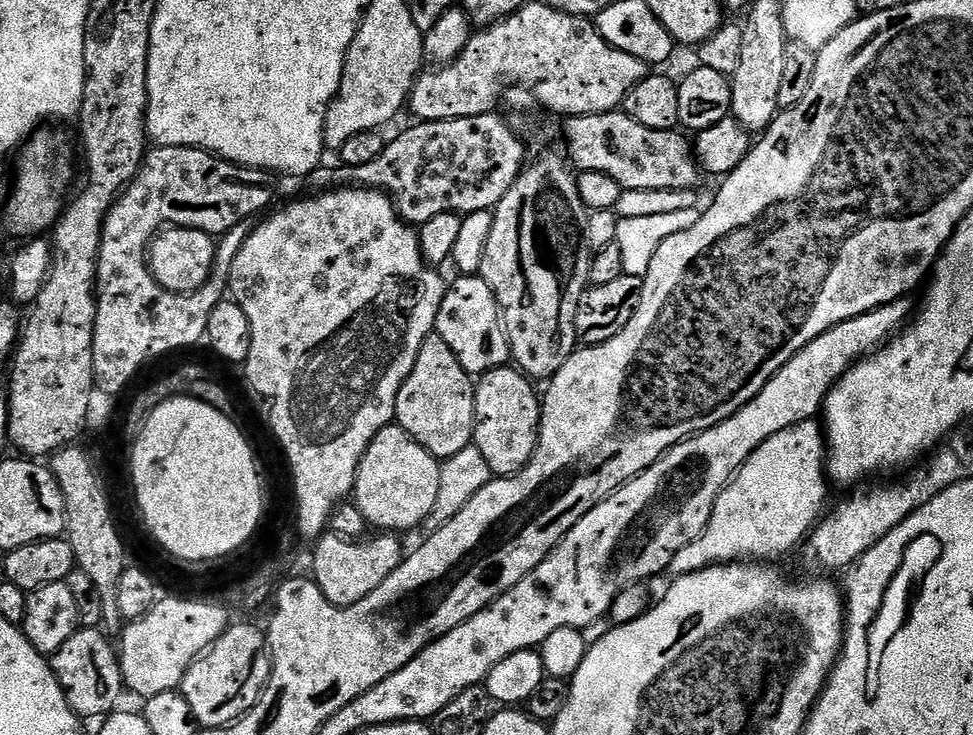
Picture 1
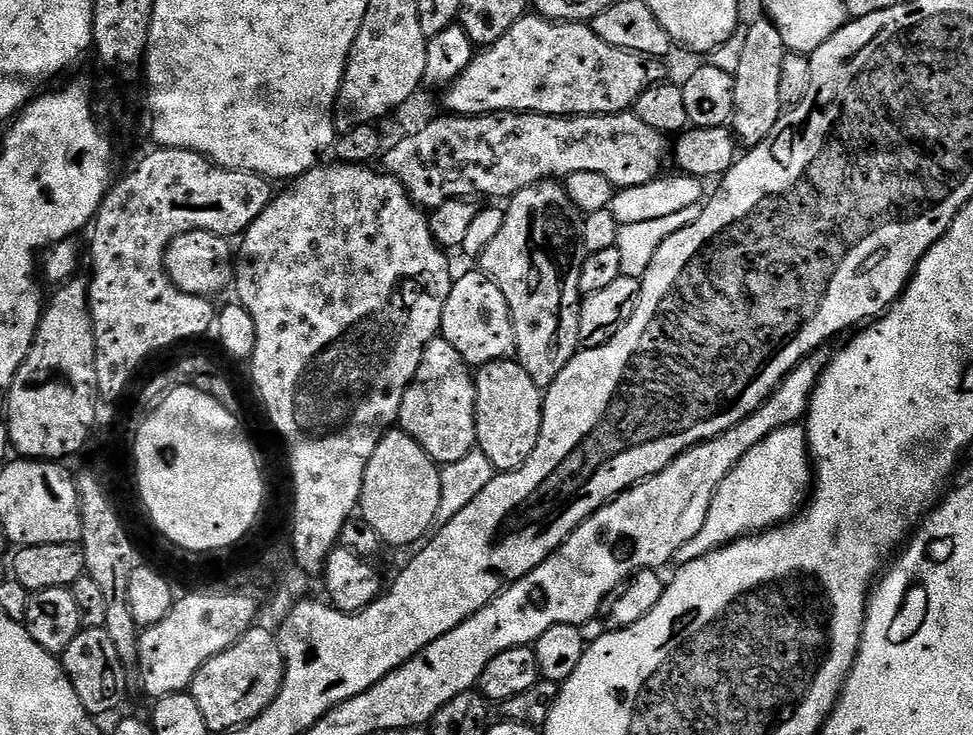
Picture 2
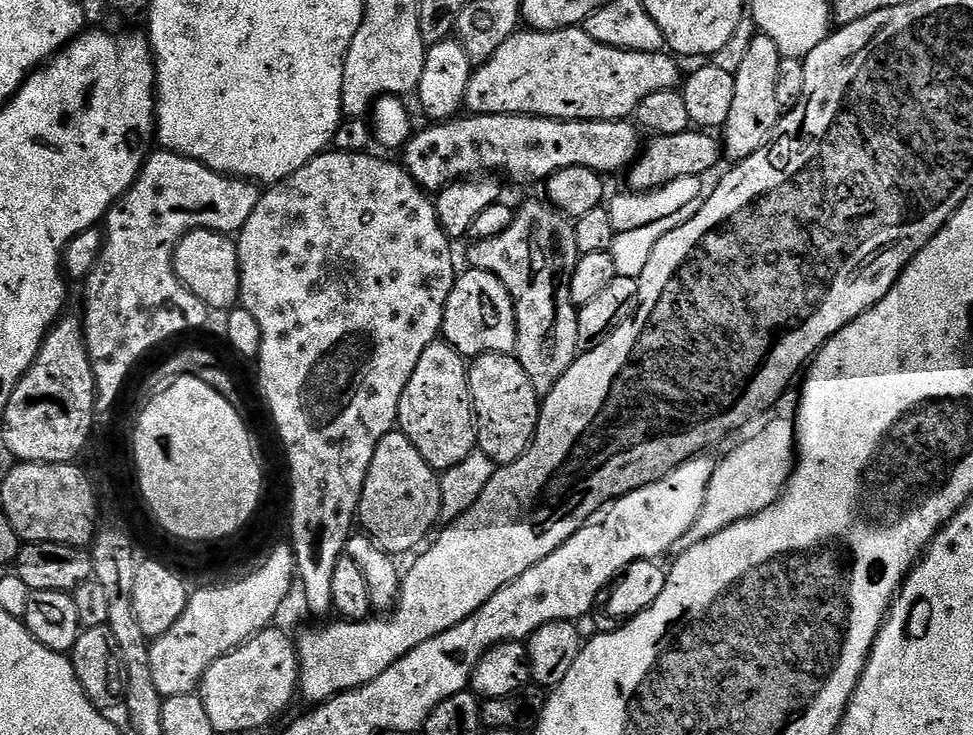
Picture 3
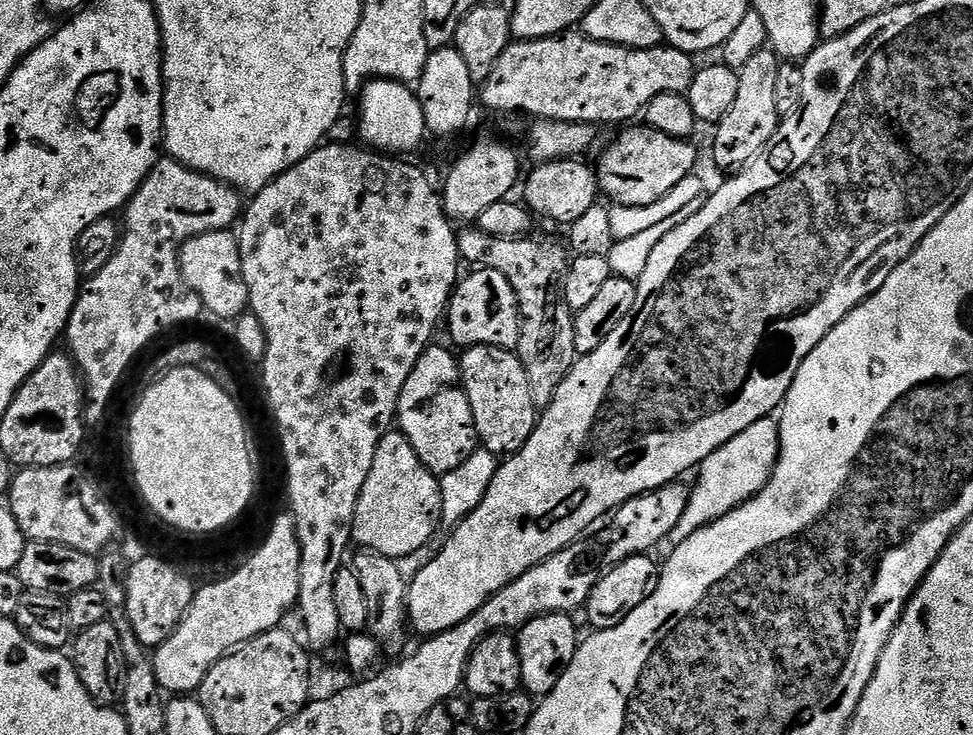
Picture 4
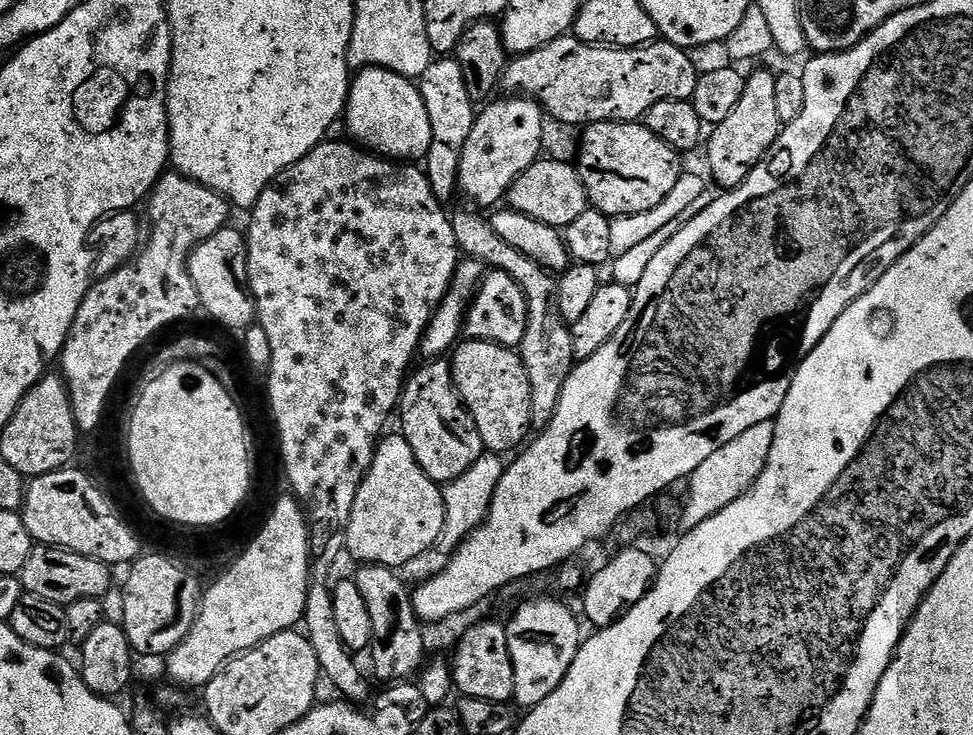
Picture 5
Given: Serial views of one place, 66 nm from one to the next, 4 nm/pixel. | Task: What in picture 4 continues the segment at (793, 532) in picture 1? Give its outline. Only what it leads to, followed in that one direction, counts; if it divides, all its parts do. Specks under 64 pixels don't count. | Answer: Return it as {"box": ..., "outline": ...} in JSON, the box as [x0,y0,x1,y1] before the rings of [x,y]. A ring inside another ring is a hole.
{"box":[667,416,780,546],"outline":[[[767,416],[754,426],[746,426],[742,434],[730,438],[726,446],[714,450],[710,458],[700,463],[696,485],[691,485],[682,518],[678,526],[670,530],[667,538],[669,545],[675,546],[686,542],[690,534],[698,529],[722,519],[734,509],[742,507],[748,500],[753,500],[768,485],[768,479],[776,469],[776,459],[780,457],[780,422],[779,419]]]}

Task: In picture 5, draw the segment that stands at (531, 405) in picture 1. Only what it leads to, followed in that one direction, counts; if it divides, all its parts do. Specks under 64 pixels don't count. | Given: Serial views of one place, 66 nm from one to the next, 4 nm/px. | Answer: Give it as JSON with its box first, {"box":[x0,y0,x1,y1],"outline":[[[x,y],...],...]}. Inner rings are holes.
{"box":[450,339,532,453],"outline":[[[465,339],[455,345],[450,363],[456,393],[474,418],[485,449],[489,453],[515,453],[529,439],[532,428],[530,378],[519,351],[494,342]]]}

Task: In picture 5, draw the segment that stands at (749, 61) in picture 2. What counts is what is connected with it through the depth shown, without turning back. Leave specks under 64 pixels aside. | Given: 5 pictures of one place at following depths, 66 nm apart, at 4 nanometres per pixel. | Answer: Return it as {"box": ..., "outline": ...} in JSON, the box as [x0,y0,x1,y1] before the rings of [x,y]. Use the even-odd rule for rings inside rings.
{"box":[707,71,782,189],"outline":[[[775,71],[749,75],[744,81],[742,99],[738,101],[738,106],[734,106],[731,114],[721,124],[715,125],[707,137],[708,168],[712,171],[713,178],[721,184],[721,189],[738,187],[780,137],[782,125],[778,118],[778,101],[774,99],[776,78]]]}

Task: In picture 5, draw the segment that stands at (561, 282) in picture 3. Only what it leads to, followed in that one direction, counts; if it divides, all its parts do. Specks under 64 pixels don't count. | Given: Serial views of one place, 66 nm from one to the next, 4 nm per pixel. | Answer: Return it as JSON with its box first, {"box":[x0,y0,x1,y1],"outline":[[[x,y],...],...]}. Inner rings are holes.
{"box":[452,211,576,430],"outline":[[[475,211],[455,213],[452,216],[456,246],[469,260],[479,260],[489,269],[505,272],[518,282],[524,291],[528,303],[528,325],[518,349],[520,359],[524,361],[530,378],[530,406],[532,407],[532,428],[543,430],[554,418],[554,410],[558,410],[558,398],[562,394],[562,386],[566,386],[566,378],[572,372],[576,355],[572,345],[572,330],[564,321],[558,306],[558,280],[553,273],[540,264],[534,263],[526,254],[514,250],[514,246],[506,246],[498,234],[494,234],[491,223],[484,220]]]}

